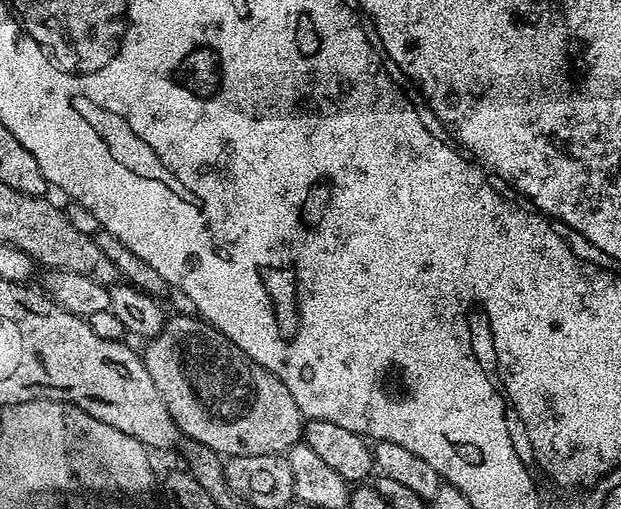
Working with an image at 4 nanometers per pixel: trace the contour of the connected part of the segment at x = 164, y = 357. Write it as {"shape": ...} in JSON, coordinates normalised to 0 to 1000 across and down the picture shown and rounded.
{"shape":[[[309,617],[311,621],[277,621],[267,627],[266,637],[259,642],[259,654],[254,660],[245,662],[238,670],[240,676],[230,684],[230,705],[237,719],[237,731],[243,735],[243,743],[250,749],[250,758],[256,758],[256,774],[262,774],[262,782],[269,790],[269,806],[275,813],[280,829],[291,839],[291,847],[300,859],[314,868],[320,868],[327,876],[333,876],[340,884],[354,888],[364,898],[388,896],[404,892],[448,892],[464,890],[467,880],[477,872],[486,870],[488,851],[491,847],[493,819],[485,813],[485,800],[475,790],[475,782],[469,782],[469,766],[462,766],[462,758],[456,758],[456,750],[441,731],[433,731],[424,719],[417,719],[398,695],[391,695],[385,688],[385,680],[378,680],[378,672],[372,672],[372,664],[361,660],[354,648],[343,642],[335,629],[322,619]]]}

